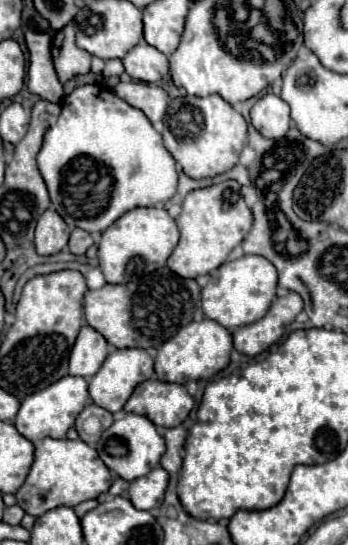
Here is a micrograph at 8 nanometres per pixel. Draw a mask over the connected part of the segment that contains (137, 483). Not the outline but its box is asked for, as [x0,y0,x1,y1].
[130,466,168,510]

